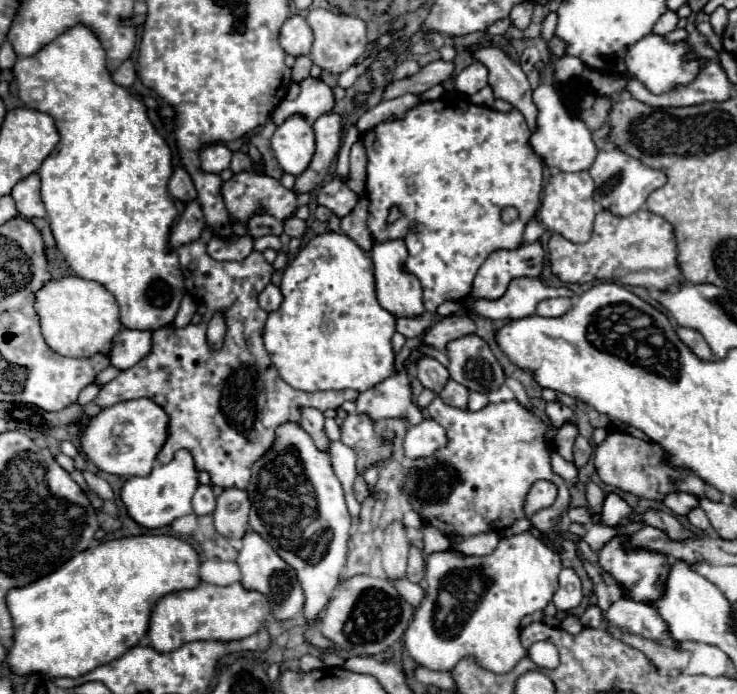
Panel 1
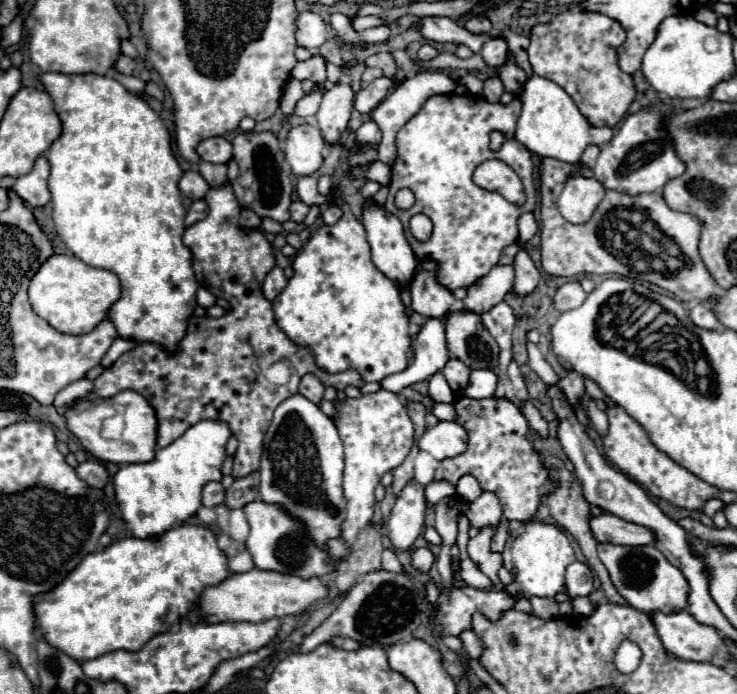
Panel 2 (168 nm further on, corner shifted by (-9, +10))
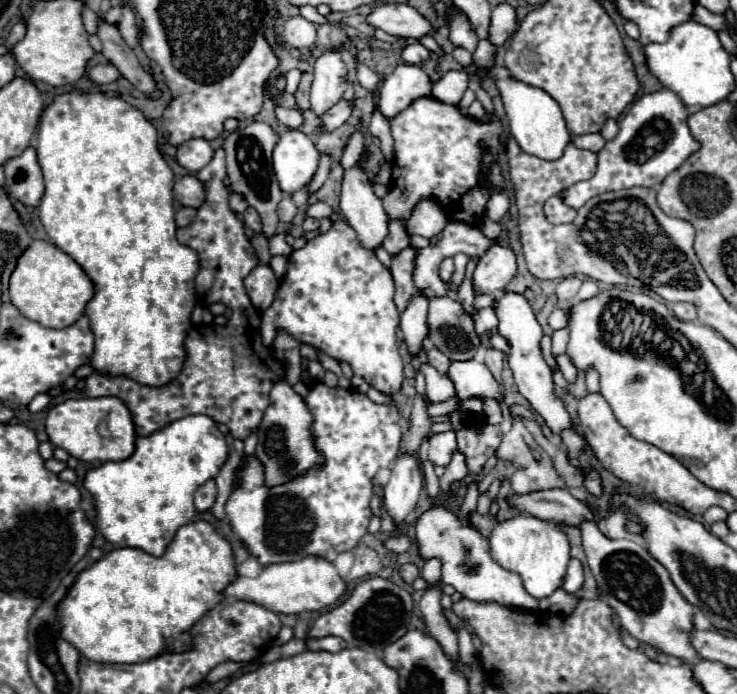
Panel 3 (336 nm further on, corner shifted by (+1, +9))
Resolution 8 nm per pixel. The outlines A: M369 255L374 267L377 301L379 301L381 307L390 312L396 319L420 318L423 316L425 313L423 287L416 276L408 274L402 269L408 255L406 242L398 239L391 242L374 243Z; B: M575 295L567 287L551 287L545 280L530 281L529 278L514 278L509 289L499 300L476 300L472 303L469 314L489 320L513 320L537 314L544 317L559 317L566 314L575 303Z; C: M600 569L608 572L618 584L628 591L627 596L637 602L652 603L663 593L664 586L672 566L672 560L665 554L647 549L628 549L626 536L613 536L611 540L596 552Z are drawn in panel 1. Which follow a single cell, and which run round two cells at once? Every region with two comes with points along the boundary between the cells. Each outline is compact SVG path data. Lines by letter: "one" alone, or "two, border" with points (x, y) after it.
A: one
B: two, border (573, 298), (571, 296), (556, 296), (542, 299), (535, 307), (536, 313)
C: one

